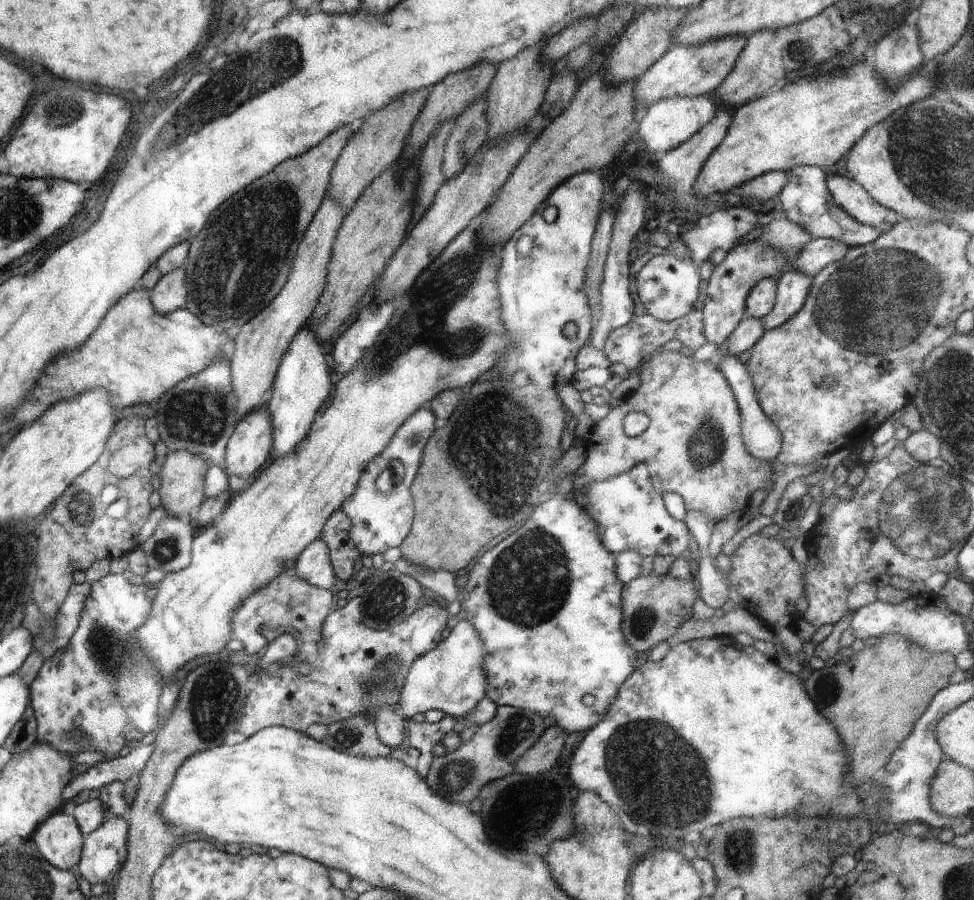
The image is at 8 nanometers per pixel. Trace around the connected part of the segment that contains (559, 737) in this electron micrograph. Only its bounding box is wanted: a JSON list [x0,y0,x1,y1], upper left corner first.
[518,725,567,774]

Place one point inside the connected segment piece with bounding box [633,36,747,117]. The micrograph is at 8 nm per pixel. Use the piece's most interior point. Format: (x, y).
(685, 70)

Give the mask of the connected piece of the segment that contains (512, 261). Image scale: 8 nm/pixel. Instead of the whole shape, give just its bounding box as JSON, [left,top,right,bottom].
[497,172,603,388]

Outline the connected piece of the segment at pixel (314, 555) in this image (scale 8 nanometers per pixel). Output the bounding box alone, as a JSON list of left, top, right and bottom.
[293,538,337,590]

